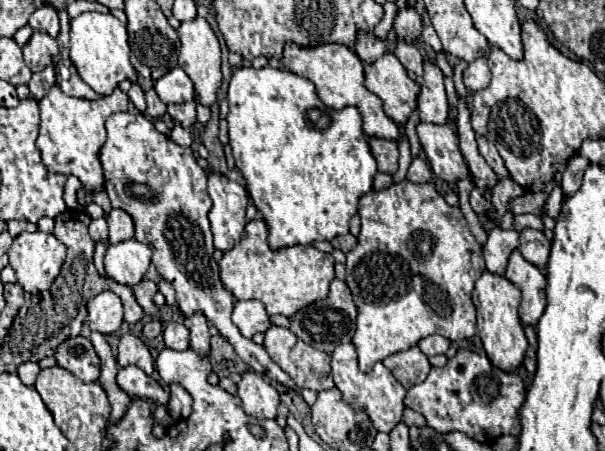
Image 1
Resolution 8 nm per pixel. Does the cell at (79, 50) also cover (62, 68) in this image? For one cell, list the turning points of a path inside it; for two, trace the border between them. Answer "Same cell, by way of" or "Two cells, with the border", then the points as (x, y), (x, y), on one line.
Two cells, with the border (70, 59), (71, 63), (76, 67), (80, 78), (92, 90), (103, 95)

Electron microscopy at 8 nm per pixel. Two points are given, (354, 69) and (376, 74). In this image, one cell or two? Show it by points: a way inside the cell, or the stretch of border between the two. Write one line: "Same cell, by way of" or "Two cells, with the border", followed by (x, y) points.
Two cells, with the border (365, 65), (366, 88), (382, 99), (386, 116), (402, 128)

